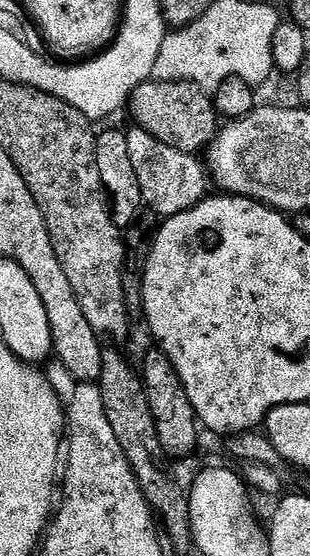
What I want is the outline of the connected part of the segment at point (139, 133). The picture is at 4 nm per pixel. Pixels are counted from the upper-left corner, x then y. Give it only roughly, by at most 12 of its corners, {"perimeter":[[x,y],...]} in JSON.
{"perimeter":[[127,132],[144,205],[166,218],[200,204],[209,172],[198,155]]}

